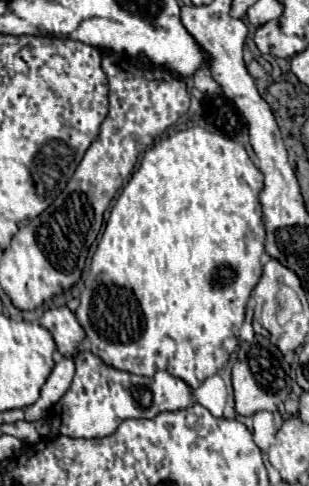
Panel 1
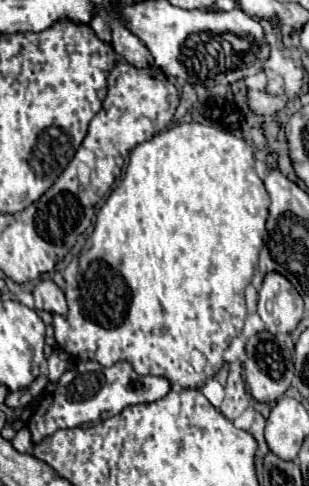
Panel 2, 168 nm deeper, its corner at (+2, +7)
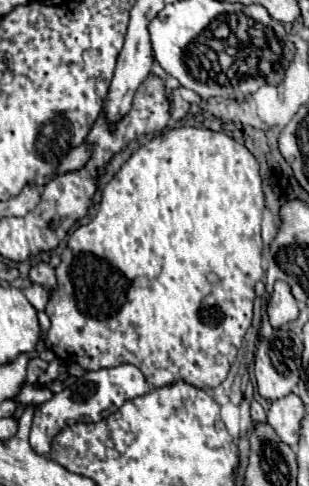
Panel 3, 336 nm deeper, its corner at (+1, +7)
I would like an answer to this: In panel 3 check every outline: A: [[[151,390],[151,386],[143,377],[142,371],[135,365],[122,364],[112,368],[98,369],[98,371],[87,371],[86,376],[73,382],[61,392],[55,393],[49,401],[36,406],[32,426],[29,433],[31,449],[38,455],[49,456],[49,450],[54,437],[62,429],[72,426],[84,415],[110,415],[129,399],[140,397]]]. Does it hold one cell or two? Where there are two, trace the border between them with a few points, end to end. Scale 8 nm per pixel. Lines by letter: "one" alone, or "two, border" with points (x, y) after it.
A: one

